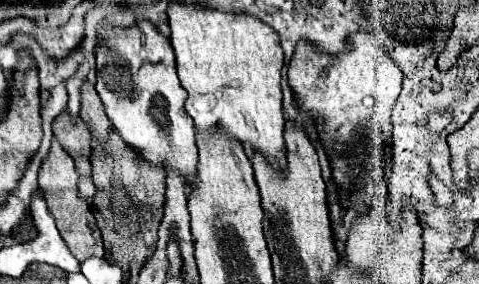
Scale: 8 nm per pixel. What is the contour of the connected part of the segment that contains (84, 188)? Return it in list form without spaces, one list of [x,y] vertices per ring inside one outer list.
[[[79,174],[79,194],[83,198],[83,202],[87,206],[93,206],[93,198],[95,198],[95,184],[89,176],[83,176]]]

